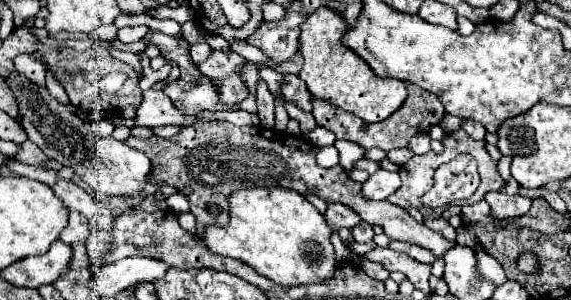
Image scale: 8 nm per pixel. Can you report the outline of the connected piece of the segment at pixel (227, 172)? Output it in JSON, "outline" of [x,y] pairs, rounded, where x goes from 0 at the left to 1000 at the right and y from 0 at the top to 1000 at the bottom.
{"outline":[[[345,407],[317,427],[303,460],[268,453],[261,467],[229,453],[222,467],[229,493],[250,500],[264,533],[268,613],[292,613],[320,640],[335,673],[335,707],[345,733],[345,780],[352,787],[373,727],[363,707],[366,680],[384,680],[391,707],[401,700],[401,653],[426,627],[506,627],[524,647],[552,647],[569,673],[597,673],[618,693],[639,740],[664,747],[685,800],[706,800],[716,813],[755,833],[765,860],[779,847],[793,813],[783,807],[769,773],[727,740],[713,700],[695,693],[681,667],[653,673],[636,660],[632,613],[608,593],[597,547],[583,560],[562,560],[552,533],[555,487],[541,480],[527,453],[506,453],[475,427],[454,420],[408,420],[401,407]]]}

